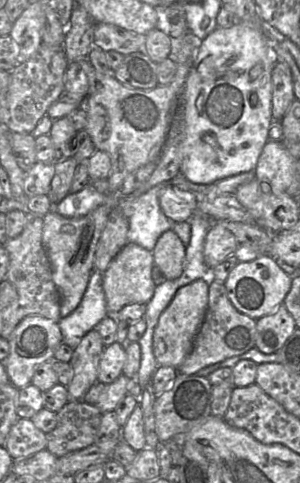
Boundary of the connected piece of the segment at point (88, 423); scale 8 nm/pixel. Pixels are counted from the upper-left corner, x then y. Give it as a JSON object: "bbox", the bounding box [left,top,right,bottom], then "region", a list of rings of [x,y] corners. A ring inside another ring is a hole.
{"bbox":[47,400,102,457],"region":[[[70,400],[58,413],[58,423],[47,435],[47,450],[57,457],[85,449],[97,441],[102,412],[92,404],[84,401]]]}

